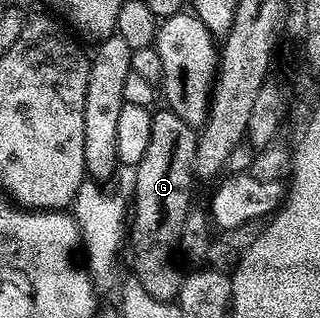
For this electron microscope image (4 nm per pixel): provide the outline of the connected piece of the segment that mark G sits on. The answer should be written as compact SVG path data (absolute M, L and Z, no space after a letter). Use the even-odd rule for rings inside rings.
M158 109L153 113L150 124L150 144L146 156L134 167L136 187L130 198L130 250L136 259L132 266L136 269L135 281L150 296L172 300L177 297L182 279L176 271L176 258L182 236L182 220L186 220L193 205L188 193L194 183L192 161L196 155L197 131L182 120L173 110ZM192 202L192 203L191 203Z

